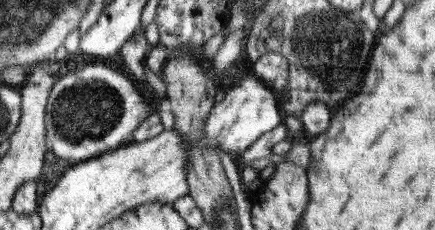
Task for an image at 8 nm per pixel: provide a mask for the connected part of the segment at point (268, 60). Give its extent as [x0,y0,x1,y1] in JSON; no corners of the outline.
[250,52,290,93]

